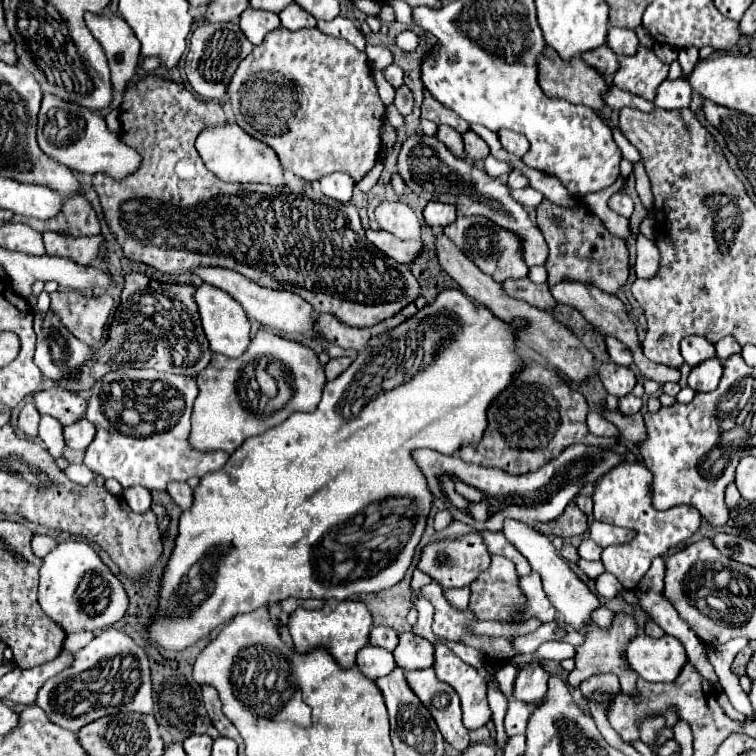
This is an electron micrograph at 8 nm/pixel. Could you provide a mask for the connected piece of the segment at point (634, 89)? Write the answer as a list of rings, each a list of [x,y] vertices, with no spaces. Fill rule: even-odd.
[[[640,47],[636,55],[620,59],[620,69],[612,83],[624,91],[654,101],[656,89],[666,77],[668,65],[662,63],[648,47]]]

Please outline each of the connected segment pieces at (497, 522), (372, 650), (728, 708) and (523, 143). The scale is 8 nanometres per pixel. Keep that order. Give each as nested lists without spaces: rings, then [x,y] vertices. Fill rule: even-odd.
[[[576,445],[576,447],[568,447],[566,451],[562,451],[562,455],[558,459],[550,461],[546,467],[542,467],[542,469],[538,469],[534,473],[526,473],[526,475],[516,477],[516,475],[510,475],[506,471],[472,465],[472,463],[462,461],[458,455],[442,455],[442,453],[432,451],[432,449],[416,449],[416,451],[412,451],[412,459],[416,461],[416,465],[420,467],[422,475],[426,477],[428,489],[432,491],[432,495],[442,499],[452,509],[452,517],[454,519],[464,521],[464,523],[468,523],[468,525],[472,525],[476,529],[488,529],[488,531],[500,531],[506,517],[512,517],[512,519],[518,519],[518,521],[524,521],[524,523],[530,523],[530,525],[536,525],[538,521],[556,519],[564,511],[566,503],[570,503],[570,499],[574,499],[574,495],[580,491],[580,487],[584,483],[600,479],[604,473],[608,473],[612,467],[616,467],[618,463],[624,461],[624,459],[618,459],[618,455],[614,455],[610,451],[604,451],[600,447]],[[440,475],[456,477],[456,479],[464,481],[466,485],[482,491],[486,497],[492,497],[492,499],[500,501],[504,507],[498,509],[492,517],[488,517],[486,523],[478,523],[478,521],[474,521],[474,517],[470,513],[464,513],[464,511],[456,509],[454,505],[450,505],[444,499],[440,481],[438,481]]]
[[[366,645],[358,651],[358,667],[368,679],[386,677],[394,667],[394,657],[386,649],[378,649],[374,645]]]
[[[718,693],[716,695],[716,699],[718,699],[718,703],[720,703],[720,707],[724,709],[724,713],[730,717],[730,719],[738,719],[738,721],[746,721],[746,715],[744,713],[738,713],[734,707],[732,707],[732,703],[728,701],[728,697],[726,697],[726,693]]]
[[[502,129],[502,131],[498,131],[498,135],[500,135],[500,141],[502,141],[504,149],[510,151],[512,155],[522,157],[528,151],[528,139],[524,135],[520,135],[516,131],[510,131],[510,129]]]

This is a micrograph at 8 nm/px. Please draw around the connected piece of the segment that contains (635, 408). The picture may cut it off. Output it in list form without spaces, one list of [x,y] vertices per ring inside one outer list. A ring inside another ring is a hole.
[[[628,393],[628,395],[624,395],[624,397],[620,397],[620,411],[622,413],[626,413],[626,415],[632,415],[632,413],[638,413],[640,409],[642,409],[642,405],[644,405],[644,401],[642,399],[638,399],[638,397],[634,397],[632,393]]]

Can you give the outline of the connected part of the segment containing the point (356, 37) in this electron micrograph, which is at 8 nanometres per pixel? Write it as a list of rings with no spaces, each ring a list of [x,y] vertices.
[[[336,17],[334,21],[318,21],[318,29],[322,33],[342,37],[348,43],[352,43],[358,51],[364,51],[364,35],[358,31],[358,27],[346,19],[346,17]]]

